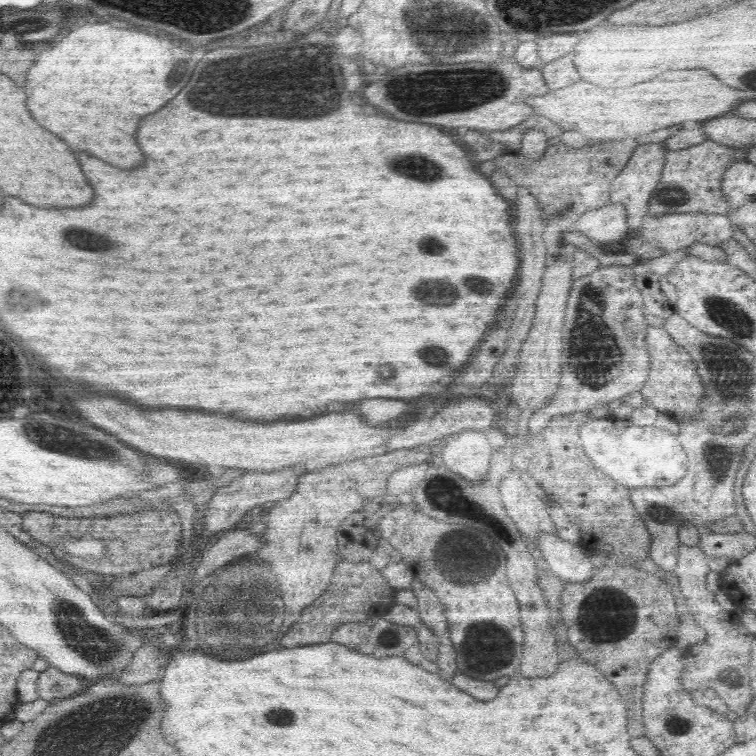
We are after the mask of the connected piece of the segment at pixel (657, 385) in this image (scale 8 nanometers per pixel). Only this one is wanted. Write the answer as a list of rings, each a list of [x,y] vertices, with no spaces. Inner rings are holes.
[[[648,325],[644,332],[646,332],[646,346],[648,346],[650,364],[652,364],[650,376],[648,376],[646,384],[642,386],[642,394],[644,394],[646,402],[650,402],[660,412],[668,412],[674,418],[684,418],[684,420],[698,418],[698,412],[700,412],[698,398],[704,394],[704,388],[696,374],[692,360],[688,358],[688,354],[682,348],[678,348],[672,342],[672,337],[666,334],[662,327]]]

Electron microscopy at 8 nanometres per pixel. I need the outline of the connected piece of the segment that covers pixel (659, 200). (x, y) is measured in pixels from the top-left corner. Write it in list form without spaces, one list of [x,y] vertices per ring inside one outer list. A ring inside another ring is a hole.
[[[708,139],[683,150],[668,152],[662,170],[662,180],[658,182],[658,188],[653,190],[654,196],[651,196],[650,214],[724,212],[727,207],[721,191],[723,172],[730,168],[730,164],[746,161],[748,158],[749,151],[744,147],[728,148]]]

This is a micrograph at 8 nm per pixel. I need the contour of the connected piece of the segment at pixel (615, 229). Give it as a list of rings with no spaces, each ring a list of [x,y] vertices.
[[[621,204],[606,206],[600,210],[589,210],[575,224],[575,230],[594,242],[614,242],[628,234],[626,210]]]

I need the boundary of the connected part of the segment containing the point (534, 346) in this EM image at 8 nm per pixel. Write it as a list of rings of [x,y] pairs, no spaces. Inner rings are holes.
[[[562,255],[548,257],[542,277],[542,288],[535,302],[536,312],[532,326],[526,335],[520,352],[520,368],[516,370],[512,386],[512,398],[520,408],[540,408],[558,388],[558,368],[560,368],[560,352],[562,352],[562,336],[560,330],[564,326],[564,310],[566,300],[572,290],[573,261]]]

